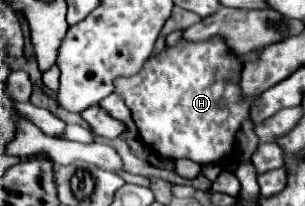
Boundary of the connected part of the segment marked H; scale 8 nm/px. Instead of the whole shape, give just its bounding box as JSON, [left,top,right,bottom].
[114,35,260,165]

